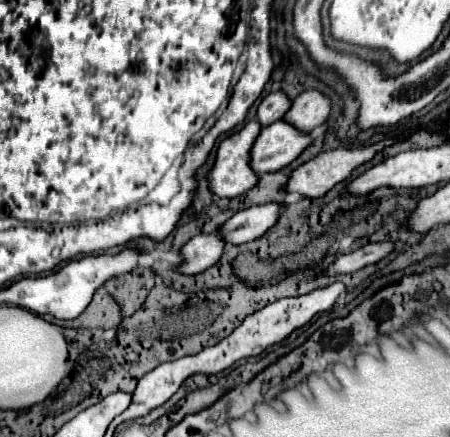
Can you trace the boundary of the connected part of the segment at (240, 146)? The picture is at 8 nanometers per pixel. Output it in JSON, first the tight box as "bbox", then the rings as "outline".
{"bbox":[207,120,259,198],"outline":[[[251,120],[217,146],[215,164],[207,174],[213,196],[235,198],[257,184],[257,174],[249,166],[249,152],[259,130],[259,122]]]}

